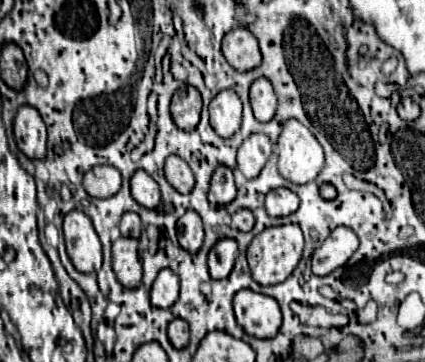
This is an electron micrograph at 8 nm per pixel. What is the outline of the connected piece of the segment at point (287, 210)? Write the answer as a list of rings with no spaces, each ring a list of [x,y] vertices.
[[[285,187],[269,191],[265,197],[265,209],[271,217],[287,217],[295,213],[297,207],[299,207],[299,197]]]

